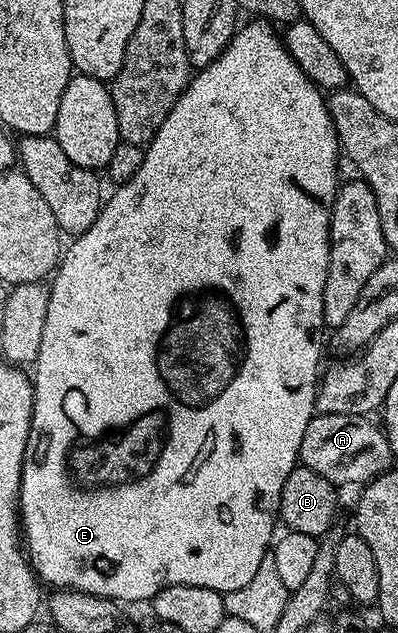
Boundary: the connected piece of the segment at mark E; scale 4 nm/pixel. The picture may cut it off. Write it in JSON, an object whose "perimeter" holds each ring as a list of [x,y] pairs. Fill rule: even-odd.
{"perimeter":[[[254,19],[254,20],[251,20],[251,22],[252,22],[252,23],[251,23],[251,25],[246,25],[246,24],[243,24],[243,25],[242,25],[242,26],[241,26],[241,28],[239,28],[239,29],[238,29],[238,30],[237,30],[237,32],[235,32],[235,34],[234,34],[234,38],[232,38],[232,40],[230,40],[230,41],[229,41],[229,42],[228,42],[228,43],[227,43],[227,44],[226,44],[226,50],[225,50],[225,51],[223,51],[223,52],[222,52],[222,54],[220,54],[220,55],[219,55],[219,57],[218,57],[218,58],[216,58],[216,60],[214,60],[214,61],[213,61],[213,63],[211,63],[211,64],[210,64],[210,65],[209,65],[209,67],[207,67],[207,69],[199,69],[199,70],[197,70],[197,72],[195,72],[195,73],[194,73],[194,74],[193,74],[193,76],[191,76],[191,79],[190,79],[190,82],[189,82],[189,83],[188,83],[188,84],[186,84],[186,89],[185,89],[185,90],[184,90],[184,92],[182,92],[182,94],[181,94],[181,95],[180,95],[180,99],[176,99],[176,103],[175,103],[175,104],[174,104],[174,106],[173,106],[173,107],[172,107],[172,111],[168,111],[168,119],[164,119],[164,123],[160,123],[160,131],[156,131],[156,135],[155,135],[155,136],[154,136],[154,137],[153,137],[153,139],[151,139],[151,140],[150,140],[150,143],[149,143],[149,145],[147,145],[147,146],[145,146],[145,149],[144,149],[144,150],[145,150],[145,153],[144,153],[144,155],[143,155],[143,162],[142,162],[142,163],[140,163],[140,167],[139,167],[139,170],[138,170],[138,171],[136,171],[136,173],[135,173],[135,175],[133,175],[133,176],[132,176],[132,179],[128,179],[128,181],[127,181],[127,182],[124,182],[124,184],[123,184],[123,185],[120,185],[120,186],[117,186],[117,188],[115,188],[115,189],[114,189],[114,190],[113,190],[113,192],[115,192],[115,193],[114,193],[114,194],[112,194],[112,195],[111,195],[111,197],[110,197],[110,194],[109,194],[109,196],[107,196],[107,197],[106,197],[106,198],[105,198],[105,201],[104,201],[104,204],[103,204],[103,207],[102,207],[102,209],[101,209],[101,210],[100,210],[100,212],[98,212],[98,214],[97,214],[97,215],[96,215],[96,223],[92,223],[92,227],[88,227],[88,231],[84,231],[84,232],[83,232],[83,233],[80,233],[80,234],[77,234],[77,236],[75,236],[75,237],[74,237],[74,238],[73,238],[73,240],[71,240],[71,241],[74,241],[74,242],[72,242],[72,243],[71,243],[71,245],[70,245],[70,242],[69,242],[69,245],[68,245],[68,248],[67,248],[67,249],[66,249],[66,250],[65,250],[65,252],[63,252],[63,254],[62,254],[62,256],[61,256],[61,258],[60,258],[60,264],[59,264],[59,266],[58,266],[58,268],[57,268],[57,270],[56,270],[56,272],[55,272],[55,273],[54,273],[54,274],[53,274],[53,277],[52,277],[52,280],[51,280],[51,281],[50,281],[50,282],[49,282],[49,285],[48,285],[48,290],[49,290],[49,295],[50,295],[50,302],[49,302],[49,303],[48,303],[48,309],[47,309],[47,318],[46,318],[46,319],[44,319],[44,329],[43,329],[43,339],[42,339],[42,340],[41,340],[41,341],[40,341],[40,347],[39,347],[39,353],[38,353],[38,357],[37,357],[37,358],[35,358],[35,360],[34,360],[34,361],[33,361],[33,364],[32,364],[32,370],[34,370],[34,373],[33,373],[33,372],[32,372],[32,380],[33,380],[33,382],[34,382],[34,418],[33,418],[33,419],[32,419],[32,423],[31,423],[31,424],[30,424],[30,434],[29,434],[29,435],[28,435],[28,443],[27,443],[27,444],[26,444],[26,458],[25,458],[25,459],[24,459],[24,463],[23,463],[23,464],[22,464],[22,482],[21,482],[21,483],[20,483],[20,491],[19,491],[19,492],[18,492],[18,512],[19,512],[19,514],[20,514],[20,529],[21,529],[21,532],[22,532],[22,533],[23,533],[23,534],[24,534],[24,548],[25,548],[25,551],[26,551],[26,555],[27,555],[27,557],[29,557],[29,559],[30,559],[30,568],[31,568],[31,569],[33,569],[33,570],[34,570],[34,572],[35,572],[35,574],[36,574],[36,576],[37,576],[37,578],[38,578],[38,580],[39,580],[39,582],[41,582],[41,584],[42,584],[42,585],[43,585],[43,586],[46,586],[46,587],[53,587],[53,588],[54,588],[54,589],[75,589],[75,590],[76,590],[76,591],[80,591],[80,592],[81,592],[81,593],[91,593],[91,594],[92,594],[92,595],[96,595],[96,596],[97,596],[97,597],[109,597],[109,598],[110,598],[110,600],[111,600],[111,601],[117,601],[117,602],[119,602],[119,603],[125,603],[125,601],[146,601],[146,602],[149,602],[149,601],[150,601],[150,600],[151,600],[151,599],[153,599],[153,597],[154,597],[154,596],[155,596],[155,595],[157,595],[157,593],[159,593],[159,592],[160,592],[160,591],[164,591],[164,587],[172,587],[172,586],[173,586],[173,585],[191,585],[191,586],[192,586],[192,587],[208,587],[208,588],[209,588],[209,589],[211,589],[211,590],[212,590],[212,591],[216,591],[216,592],[217,592],[217,593],[220,593],[220,594],[225,594],[225,593],[228,593],[228,592],[232,592],[232,591],[237,591],[237,590],[239,590],[239,589],[240,589],[240,587],[245,587],[245,586],[247,586],[247,584],[248,584],[248,583],[249,583],[249,582],[251,582],[251,580],[252,580],[252,577],[253,577],[253,576],[254,576],[254,575],[256,575],[256,571],[258,571],[258,570],[260,570],[260,561],[261,561],[261,560],[262,560],[262,559],[264,559],[264,555],[265,555],[265,554],[266,554],[266,552],[267,552],[267,551],[268,551],[268,550],[269,550],[269,549],[270,549],[270,548],[271,548],[271,545],[272,545],[272,542],[273,542],[273,541],[274,541],[274,540],[275,540],[275,537],[276,537],[276,532],[275,532],[275,533],[274,533],[274,521],[275,521],[275,525],[276,525],[276,522],[277,522],[277,521],[278,521],[278,520],[279,520],[279,516],[278,516],[278,508],[279,508],[279,507],[280,507],[280,491],[284,491],[284,479],[288,479],[288,475],[292,475],[292,471],[293,471],[293,470],[294,470],[294,469],[295,469],[295,468],[296,468],[296,466],[297,466],[297,465],[298,465],[298,464],[299,464],[299,459],[298,459],[298,452],[299,452],[299,451],[300,451],[300,439],[304,439],[304,431],[305,431],[305,430],[306,430],[306,429],[307,429],[307,428],[308,428],[308,423],[309,423],[309,422],[310,422],[310,420],[311,420],[311,419],[313,419],[313,418],[314,418],[314,415],[315,415],[315,412],[316,412],[316,402],[317,402],[317,399],[318,399],[318,386],[319,386],[319,384],[320,384],[320,368],[319,368],[319,369],[318,369],[318,364],[320,364],[320,363],[321,363],[321,361],[322,361],[322,333],[323,333],[323,334],[324,334],[324,326],[323,326],[323,323],[322,323],[322,312],[323,312],[323,311],[324,311],[324,279],[325,279],[325,278],[326,278],[326,276],[327,276],[327,275],[328,275],[328,267],[329,267],[329,266],[330,266],[330,208],[331,208],[331,207],[332,207],[332,206],[333,206],[333,205],[334,205],[334,199],[335,199],[335,197],[337,197],[337,195],[338,195],[338,190],[339,190],[339,188],[340,188],[340,176],[339,176],[339,177],[338,177],[338,157],[339,157],[339,161],[340,161],[340,146],[339,146],[339,144],[338,144],[338,136],[337,136],[337,135],[336,135],[336,131],[335,131],[335,130],[334,130],[334,124],[333,124],[333,123],[332,123],[332,119],[331,119],[331,118],[330,118],[330,112],[329,112],[329,111],[328,111],[328,107],[327,107],[327,106],[326,106],[326,103],[327,103],[327,98],[326,98],[326,97],[325,97],[325,96],[324,96],[324,93],[323,93],[323,90],[321,90],[321,89],[319,89],[319,88],[318,88],[318,86],[316,86],[316,85],[313,85],[313,84],[312,84],[312,82],[311,82],[311,81],[310,81],[310,80],[309,80],[309,79],[308,79],[308,75],[304,75],[304,71],[300,71],[300,67],[296,67],[296,59],[292,59],[292,55],[288,55],[288,51],[287,51],[287,50],[286,50],[286,43],[285,43],[285,40],[283,40],[283,38],[282,38],[282,37],[281,37],[281,36],[279,36],[279,34],[278,34],[278,37],[277,37],[277,35],[276,35],[276,34],[274,34],[274,29],[275,29],[275,26],[274,26],[274,25],[273,25],[273,24],[271,24],[271,22],[269,22],[269,21],[267,21],[267,20],[265,20],[265,19]]]}

